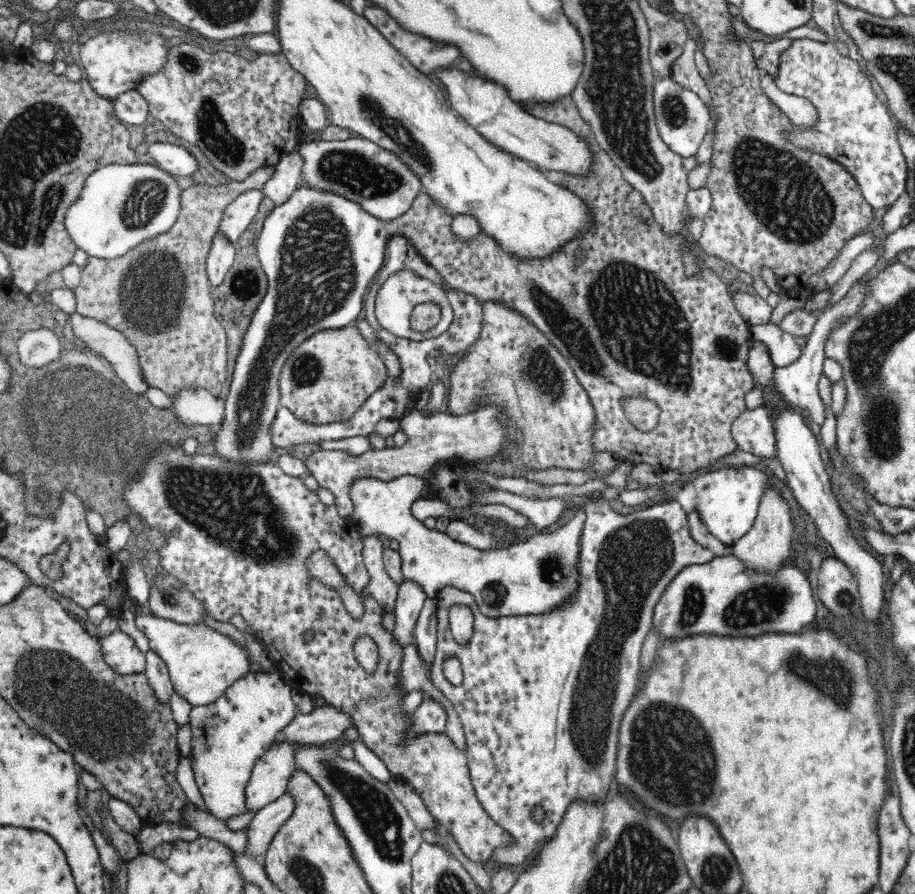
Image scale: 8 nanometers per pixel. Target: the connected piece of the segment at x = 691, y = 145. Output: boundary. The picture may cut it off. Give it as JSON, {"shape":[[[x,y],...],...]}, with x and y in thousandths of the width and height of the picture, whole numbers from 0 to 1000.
{"shape":[[[719,81],[716,83],[714,94],[714,119],[718,144],[732,168],[744,172],[748,177],[762,172],[779,134],[776,122],[769,116],[764,105],[739,92],[734,82],[720,83]]]}

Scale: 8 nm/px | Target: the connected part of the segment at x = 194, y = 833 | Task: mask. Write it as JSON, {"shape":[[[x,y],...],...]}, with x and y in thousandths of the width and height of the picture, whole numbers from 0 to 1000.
{"shape":[[[173,922],[173,924],[156,924],[146,936],[152,953],[164,956],[164,953],[178,942],[195,938],[210,941],[221,935],[219,930],[212,925],[201,928],[195,927],[195,924],[188,924],[188,922]]]}

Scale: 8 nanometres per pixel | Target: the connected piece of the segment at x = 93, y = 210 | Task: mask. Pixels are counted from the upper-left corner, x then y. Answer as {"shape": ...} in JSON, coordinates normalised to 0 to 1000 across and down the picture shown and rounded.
{"shape":[[[119,182],[94,199],[89,217],[74,230],[69,246],[71,261],[96,287],[121,292],[191,251],[198,233],[196,215],[191,201],[172,186]]]}

